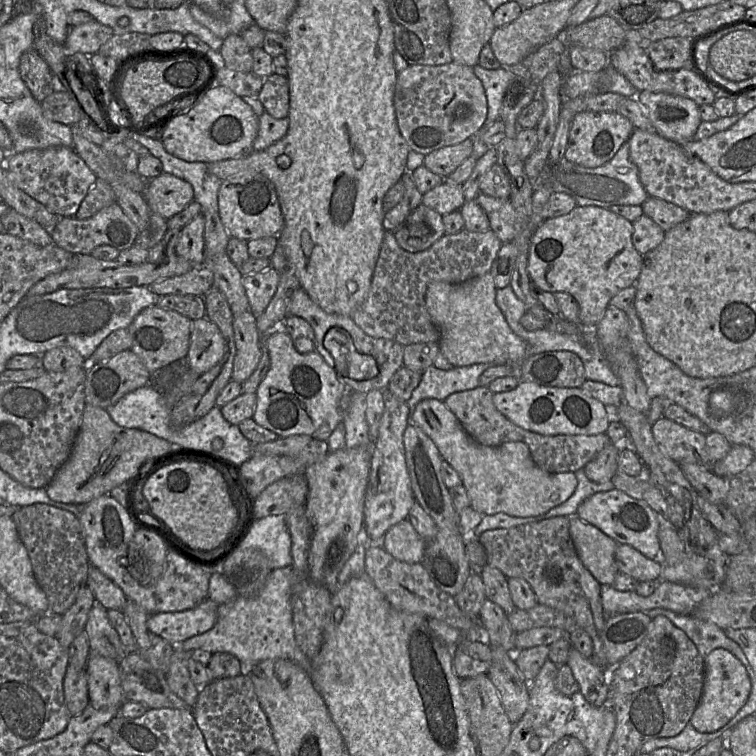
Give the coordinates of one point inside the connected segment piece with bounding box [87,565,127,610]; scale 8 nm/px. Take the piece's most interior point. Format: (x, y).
(108, 593)

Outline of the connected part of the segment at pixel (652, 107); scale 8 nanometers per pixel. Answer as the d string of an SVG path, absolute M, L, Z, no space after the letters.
M637 91L635 98L660 136L679 145L694 138L702 119L692 99L651 91Z

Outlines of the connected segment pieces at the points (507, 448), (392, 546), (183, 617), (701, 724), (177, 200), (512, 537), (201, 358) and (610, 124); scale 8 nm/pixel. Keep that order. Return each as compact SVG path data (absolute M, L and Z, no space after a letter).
M433 398L421 400L411 414L411 421L430 437L442 459L458 472L467 490L470 507L483 515L502 512L514 517L538 516L564 503L577 487L574 472L550 473L539 468L534 463L529 447L524 442L509 441L499 446L485 446L476 442L465 432L455 414L441 400Z
M408 519L392 526L382 537L381 546L394 558L407 563L422 563L427 542Z
M208 597L197 607L176 612L158 612L147 620L148 629L171 644L205 633L217 621L219 604Z
M714 649L704 661L702 695L690 723L698 732L712 733L723 728L745 705L751 692L751 681L743 664L726 649Z
M163 173L147 181L145 199L151 212L168 220L194 200L194 191L189 182Z
M557 516L511 528L487 530L481 533L478 541L485 549L488 565L499 569L507 578L523 578L532 587L538 604L560 610L572 617L578 627L592 639L593 652L590 659L601 668L607 668L602 639L606 614L601 602L601 584L581 562L569 533L569 525L570 517Z
M207 318L191 321L190 345L186 364L197 375L212 369L225 355L224 338L213 322Z
M582 110L573 117L564 159L586 168L602 166L629 140L634 129L629 119L617 112Z

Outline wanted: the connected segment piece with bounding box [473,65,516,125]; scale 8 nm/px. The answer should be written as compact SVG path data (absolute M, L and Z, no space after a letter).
M480 65L473 66L473 71L485 90L488 106L485 125L490 125L501 119L501 107L505 93L516 75L504 68L487 69Z

